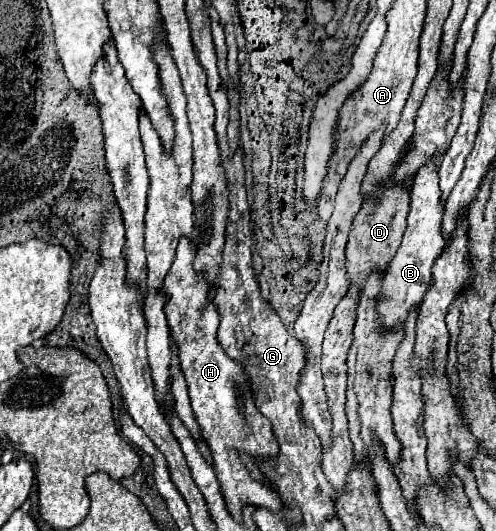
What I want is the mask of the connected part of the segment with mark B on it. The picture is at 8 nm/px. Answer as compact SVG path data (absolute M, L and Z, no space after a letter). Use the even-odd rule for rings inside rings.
M428 160L424 168L416 172L414 184L410 188L410 214L408 214L408 226L402 236L402 244L396 250L396 256L392 258L388 272L384 276L382 286L382 298L378 302L378 316L384 324L384 328L394 328L396 324L404 324L408 318L408 312L420 304L424 298L424 292L432 286L432 264L436 256L440 256L442 248L446 246L446 240L442 236L442 214L444 204L438 188L438 168L440 160Z

